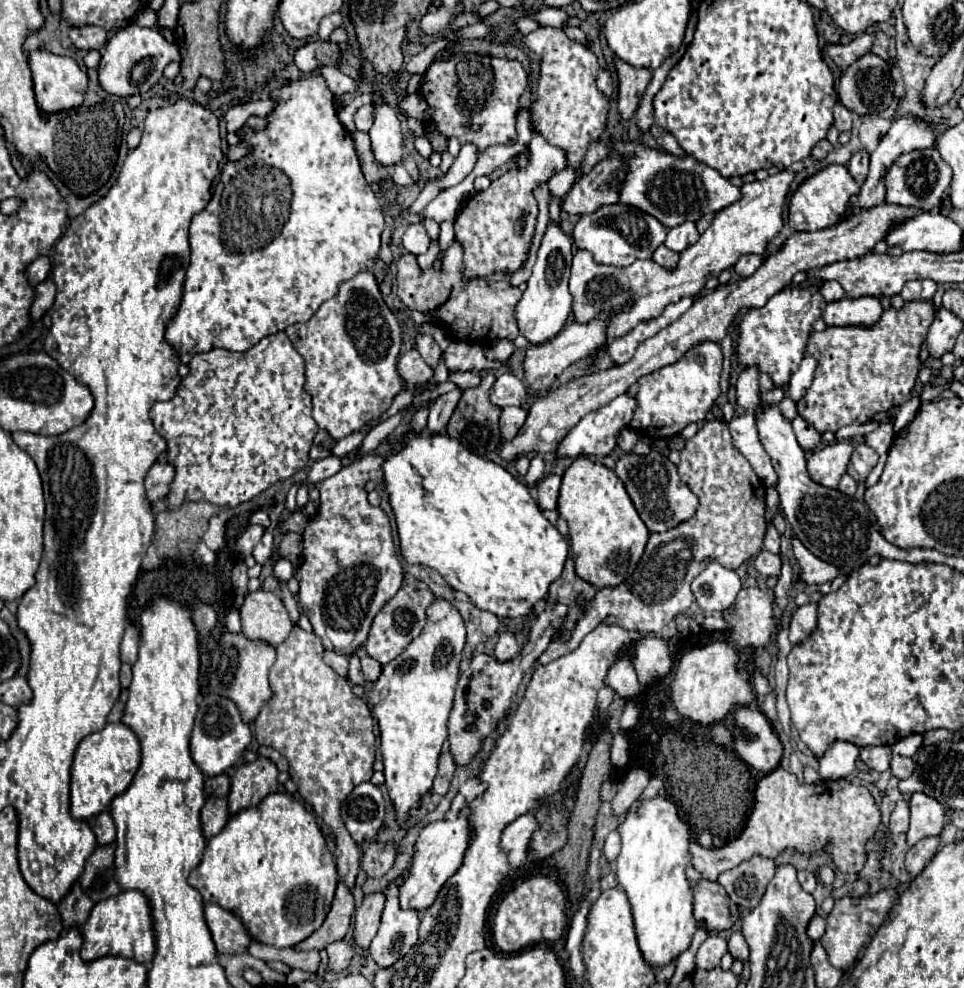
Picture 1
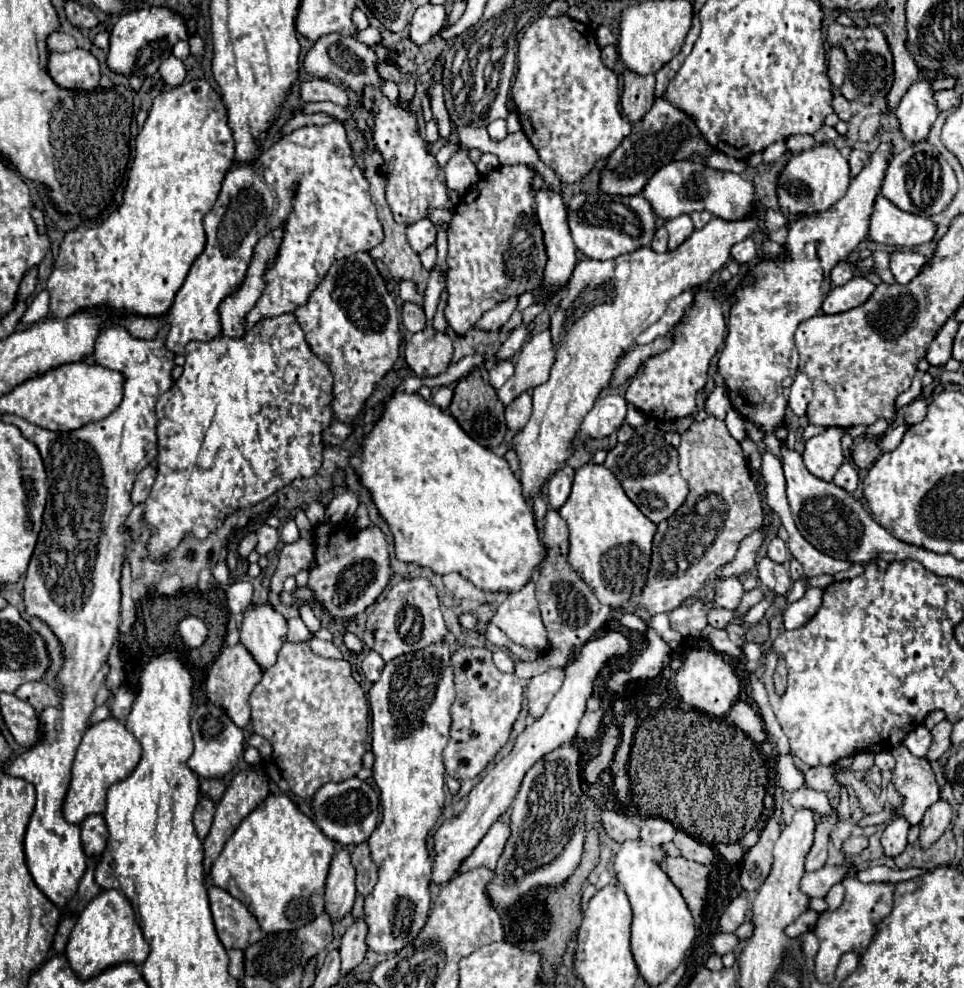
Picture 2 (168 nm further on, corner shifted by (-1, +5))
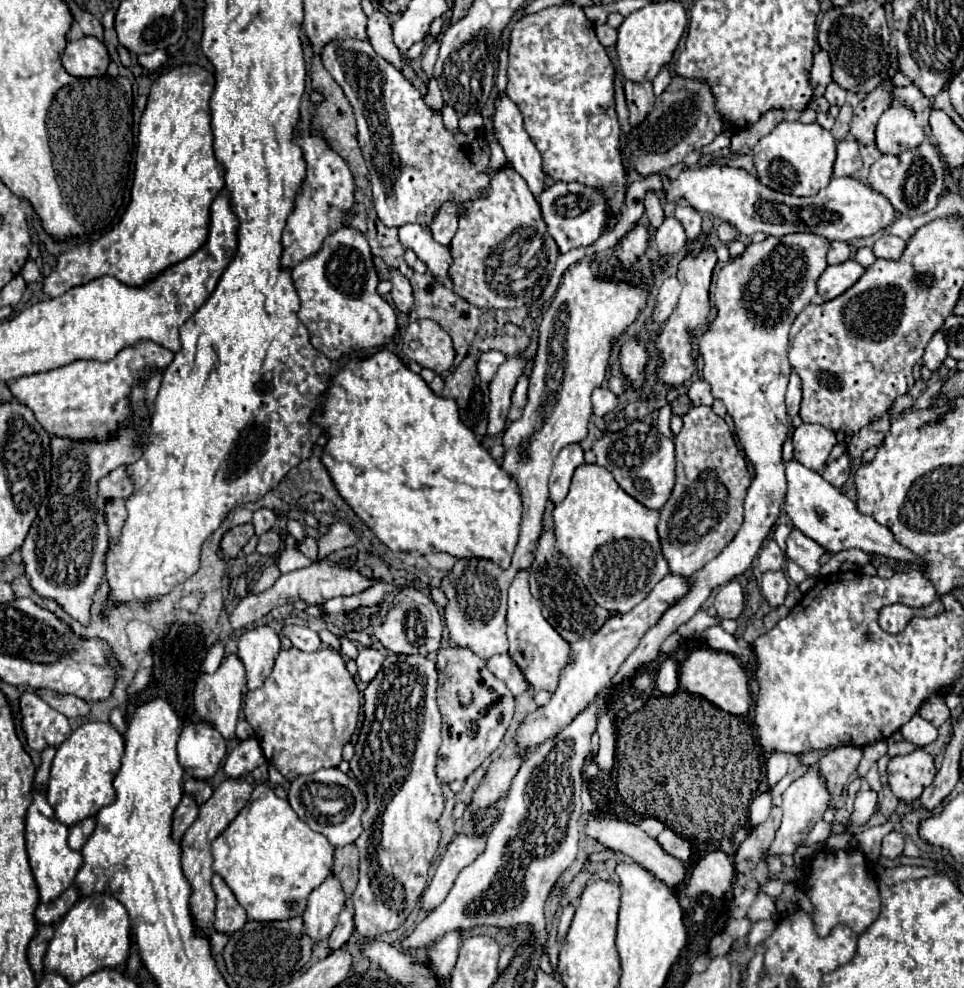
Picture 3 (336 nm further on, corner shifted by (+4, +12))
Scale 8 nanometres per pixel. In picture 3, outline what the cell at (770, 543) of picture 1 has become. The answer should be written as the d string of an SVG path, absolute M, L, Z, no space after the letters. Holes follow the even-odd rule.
M768 541L762 549L760 549L760 555L758 555L758 567L760 571L780 571L782 565L784 565L784 553L780 551L778 543L776 541Z

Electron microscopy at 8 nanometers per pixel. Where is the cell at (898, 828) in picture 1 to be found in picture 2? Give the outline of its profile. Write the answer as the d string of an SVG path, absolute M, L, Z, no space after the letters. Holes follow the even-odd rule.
M897 816L883 832L881 844L887 856L897 856L903 852L907 846L907 832L909 832L909 822L903 816Z

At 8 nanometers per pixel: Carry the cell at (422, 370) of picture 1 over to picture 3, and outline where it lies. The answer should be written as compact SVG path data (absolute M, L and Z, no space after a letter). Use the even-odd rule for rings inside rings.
M418 319L406 327L404 353L438 375L452 367L456 355L450 335L432 319Z

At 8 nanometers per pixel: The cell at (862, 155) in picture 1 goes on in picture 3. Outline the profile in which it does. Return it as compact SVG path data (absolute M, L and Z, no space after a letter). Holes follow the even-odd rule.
M852 139L840 141L838 143L838 155L836 155L836 161L834 161L832 177L850 177L860 167L862 167L862 159L860 159L860 151L858 151L856 141L852 141Z

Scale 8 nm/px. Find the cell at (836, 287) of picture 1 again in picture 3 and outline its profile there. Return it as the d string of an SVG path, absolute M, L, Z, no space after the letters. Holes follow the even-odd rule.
M832 241L828 249L828 263L838 265L840 261L850 259L850 245L844 241Z

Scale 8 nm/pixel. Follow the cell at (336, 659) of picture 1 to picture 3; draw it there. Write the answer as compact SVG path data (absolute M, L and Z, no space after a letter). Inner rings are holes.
M284 625L284 627L282 627L282 633L292 641L292 645L294 645L296 649L302 649L302 651L308 651L308 653L320 649L320 645L322 645L318 633L314 633L314 631L308 629L308 627Z

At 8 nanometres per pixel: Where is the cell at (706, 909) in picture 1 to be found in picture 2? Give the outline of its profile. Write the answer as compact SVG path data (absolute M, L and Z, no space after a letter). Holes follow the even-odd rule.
M665 858L665 872L673 880L673 884L681 890L687 906L691 906L691 914L695 920L703 918L703 910L709 896L709 868L697 862L689 862L685 858Z

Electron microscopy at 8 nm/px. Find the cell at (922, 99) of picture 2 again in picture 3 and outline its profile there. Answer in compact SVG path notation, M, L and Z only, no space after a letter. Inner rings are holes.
M892 105L886 109L876 127L876 147L884 155L900 155L916 149L924 139L924 129L916 123L914 113L908 113L904 105Z

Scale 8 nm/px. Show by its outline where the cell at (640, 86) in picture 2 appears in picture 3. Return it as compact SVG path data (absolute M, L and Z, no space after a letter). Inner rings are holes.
M626 81L624 83L624 91L626 91L626 103L630 109L630 125L636 127L640 125L646 115L652 111L656 95L652 91L652 83L634 83L634 81Z

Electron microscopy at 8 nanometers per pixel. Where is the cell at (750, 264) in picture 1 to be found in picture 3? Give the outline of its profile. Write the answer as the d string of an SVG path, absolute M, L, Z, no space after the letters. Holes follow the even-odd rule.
M718 223L716 233L718 233L718 239L722 243L730 243L730 241L734 241L738 237L738 231L730 223Z

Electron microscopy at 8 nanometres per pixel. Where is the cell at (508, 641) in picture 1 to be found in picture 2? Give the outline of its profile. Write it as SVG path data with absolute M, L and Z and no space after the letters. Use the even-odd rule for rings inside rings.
M499 648L499 650L495 650L493 652L493 662L495 662L495 666L501 670L501 672L513 672L513 658L509 656L509 652L507 650L503 650L503 648Z

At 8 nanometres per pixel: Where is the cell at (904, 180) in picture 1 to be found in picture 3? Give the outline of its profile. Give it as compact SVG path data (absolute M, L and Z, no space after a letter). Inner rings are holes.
M926 141L908 153L900 153L900 157L882 155L870 167L868 183L876 193L884 195L900 215L916 217L936 207L938 197L946 189L944 177L946 177L944 165L940 165L940 157L936 157L936 147Z

